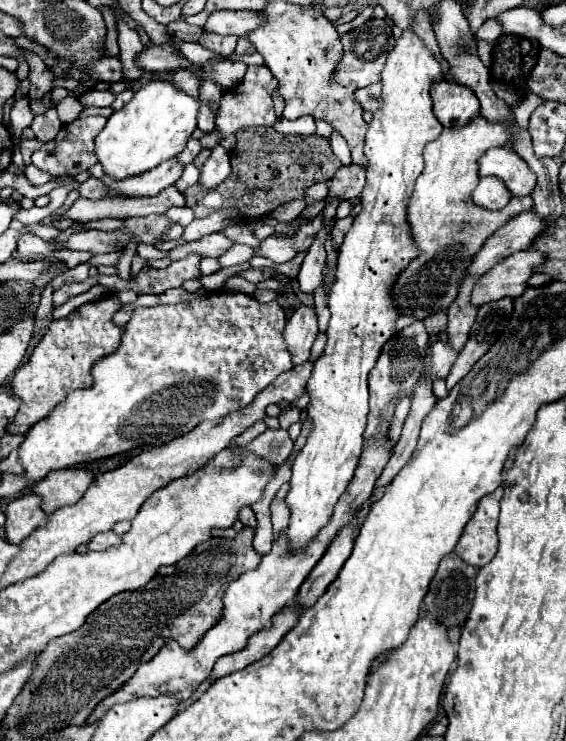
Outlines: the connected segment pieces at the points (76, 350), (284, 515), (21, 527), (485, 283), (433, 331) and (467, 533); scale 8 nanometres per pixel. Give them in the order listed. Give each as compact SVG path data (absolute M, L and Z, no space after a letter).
M108 294L96 302L88 302L74 310L62 320L52 320L48 332L42 336L34 348L30 360L20 366L10 388L16 396L22 398L22 406L8 426L12 434L26 434L36 422L46 418L66 396L76 388L90 388L94 378L90 374L94 362L108 356L120 346L124 328L118 326L112 316L122 308L122 302L116 294Z
M276 502L270 506L272 508L272 526L274 526L274 540L280 538L280 534L288 526L288 506L284 502Z
M26 494L12 500L6 508L6 538L12 544L20 544L34 530L48 522L48 516L40 508L42 498L38 494Z
M536 248L520 250L500 260L476 282L472 290L472 302L476 306L482 306L484 302L504 296L518 298L528 288L528 278L532 276L532 272L540 264L544 264L544 260L546 256Z
M444 312L444 314L428 316L428 318L424 320L424 324L426 324L426 330L428 330L428 334L430 334L430 342L432 342L432 338L436 338L436 334L438 334L440 330L446 330L446 312Z
M504 486L494 490L492 494L482 496L478 502L476 514L470 518L470 522L464 528L464 534L460 542L456 544L454 552L464 558L470 566L484 566L488 564L494 554L498 552L498 512L500 512L500 498L504 494Z

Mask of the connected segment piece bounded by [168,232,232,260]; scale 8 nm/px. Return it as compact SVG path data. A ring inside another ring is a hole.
M216 232L216 234L206 234L200 240L186 242L182 246L176 246L176 248L168 250L168 258L170 260L182 260L190 254L196 254L196 256L202 256L202 258L206 258L206 256L218 258L224 250L228 250L228 246L232 246L232 242L224 234Z

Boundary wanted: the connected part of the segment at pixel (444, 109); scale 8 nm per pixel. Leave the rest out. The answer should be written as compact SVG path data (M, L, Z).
M440 82L440 86L432 90L432 98L434 114L444 128L462 128L480 114L472 90L468 92L464 86L456 86L454 82Z

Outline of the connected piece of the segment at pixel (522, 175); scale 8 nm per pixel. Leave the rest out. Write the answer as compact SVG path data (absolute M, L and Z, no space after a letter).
M506 146L486 150L478 160L480 176L496 176L500 178L512 196L530 194L536 186L536 176L528 168L524 160Z

